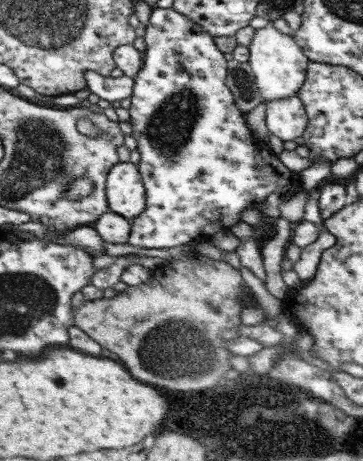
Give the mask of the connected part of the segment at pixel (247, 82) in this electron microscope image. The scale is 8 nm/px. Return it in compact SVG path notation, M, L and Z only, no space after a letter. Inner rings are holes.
M229 60L225 76L225 85L230 89L234 104L247 113L261 103L261 96L253 82L253 74L247 62Z

